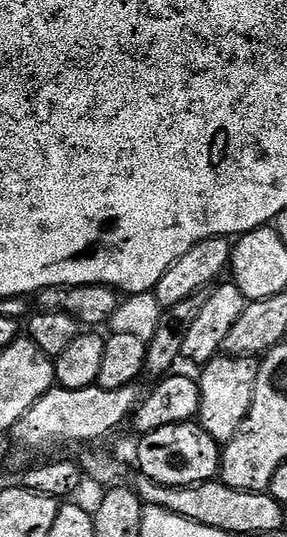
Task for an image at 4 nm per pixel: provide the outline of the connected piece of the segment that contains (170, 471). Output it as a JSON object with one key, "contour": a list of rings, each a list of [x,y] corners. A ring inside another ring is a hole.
{"contour":[[[199,424],[171,425],[162,427],[153,433],[145,433],[139,438],[140,446],[136,449],[136,461],[140,464],[139,472],[154,479],[159,485],[200,485],[211,481],[220,472],[221,446]]]}

